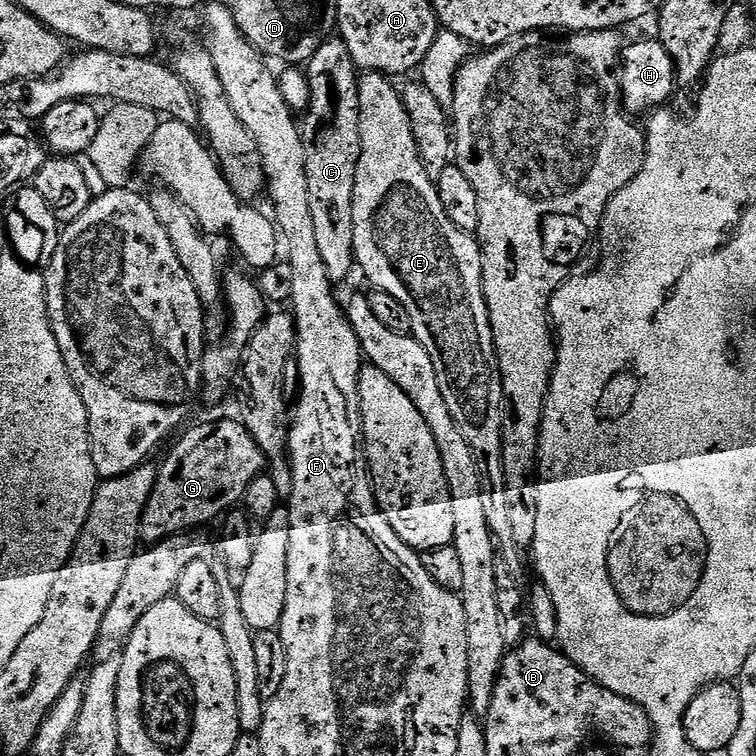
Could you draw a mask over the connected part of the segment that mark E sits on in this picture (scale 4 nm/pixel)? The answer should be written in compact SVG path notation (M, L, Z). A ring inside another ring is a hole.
M370 72L359 77L359 89L358 96L360 96L360 101L358 101L358 107L360 110L360 157L358 158L358 170L356 171L356 177L354 178L354 198L352 199L352 205L354 206L354 254L356 259L354 261L355 267L360 268L364 271L364 276L377 288L380 292L385 292L392 300L397 300L398 303L404 307L404 312L406 314L406 320L409 325L411 325L418 318L426 318L426 308L452 308L452 298L470 298L470 260L474 260L476 255L480 252L480 241L476 239L475 235L471 232L464 232L458 226L450 220L450 218L445 214L443 204L440 201L439 190L437 185L434 183L433 177L430 175L427 168L424 167L422 158L420 157L420 151L418 146L414 142L414 134L412 133L412 127L410 126L410 118L408 117L408 111L404 109L404 98L399 87L395 88L393 81L389 77L385 76L381 72Z

